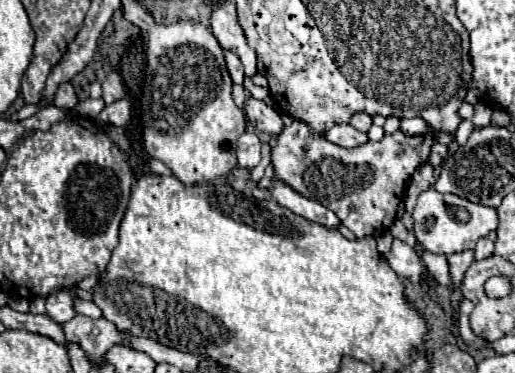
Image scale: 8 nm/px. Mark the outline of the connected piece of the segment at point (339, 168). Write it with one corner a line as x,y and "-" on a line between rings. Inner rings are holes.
293,121
279,133
277,145
271,149
275,179
287,183
299,195
335,211
341,223
351,233
355,233
355,237
379,237
393,225
397,207
405,197
407,183
415,169
427,163
431,145
435,141
447,145
453,139
451,133
437,133
433,129
429,129
427,135
403,135
403,143
395,141
393,135
403,133
395,131
385,135
377,143
369,141
363,147
345,149
329,143
323,135
311,131
307,123

